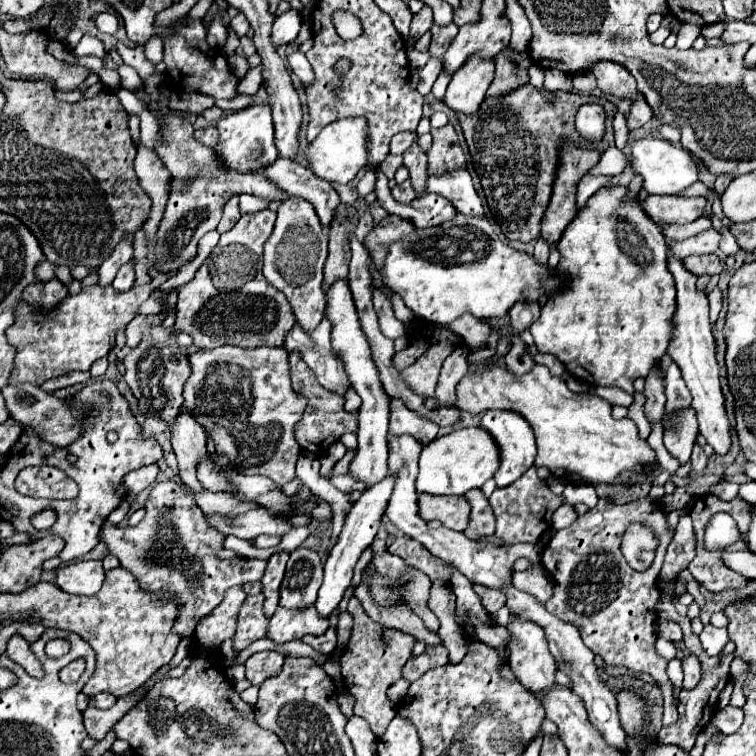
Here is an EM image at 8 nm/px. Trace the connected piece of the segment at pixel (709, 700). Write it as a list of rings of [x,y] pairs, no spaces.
[[[662,593],[657,604],[655,606],[657,614],[661,620],[671,620],[671,622],[677,622],[683,630],[683,642],[685,642],[685,648],[695,654],[701,662],[701,680],[699,684],[693,688],[693,690],[681,690],[679,694],[679,720],[671,726],[663,726],[657,734],[657,742],[659,744],[677,744],[679,748],[685,748],[685,752],[689,752],[695,744],[695,738],[697,734],[709,724],[709,720],[715,716],[717,712],[717,698],[719,698],[719,692],[725,688],[725,684],[729,682],[729,664],[731,664],[731,654],[719,654],[719,656],[707,656],[705,650],[701,648],[701,642],[699,642],[699,636],[695,636],[691,632],[691,622],[687,616],[678,614],[673,603],[671,595],[668,593]]]

